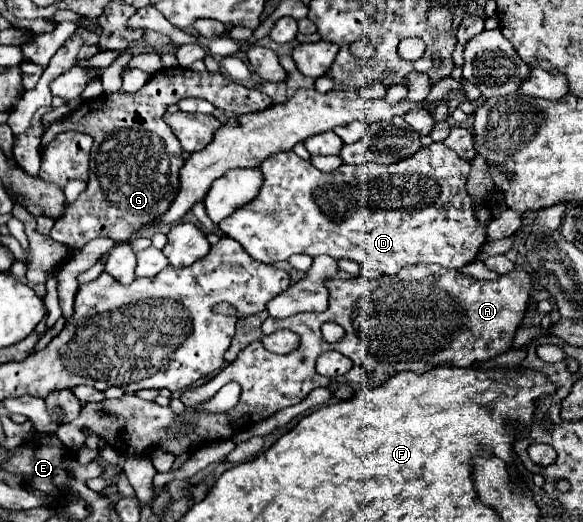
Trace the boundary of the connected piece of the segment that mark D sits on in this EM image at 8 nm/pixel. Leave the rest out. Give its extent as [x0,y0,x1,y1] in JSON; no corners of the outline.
[218,143,486,275]

